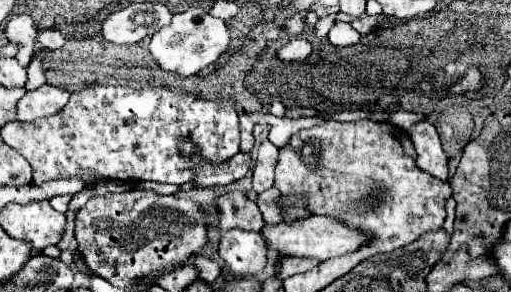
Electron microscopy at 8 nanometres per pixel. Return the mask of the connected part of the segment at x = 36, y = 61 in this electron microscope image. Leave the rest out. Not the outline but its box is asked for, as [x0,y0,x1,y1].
[25,51,45,89]

